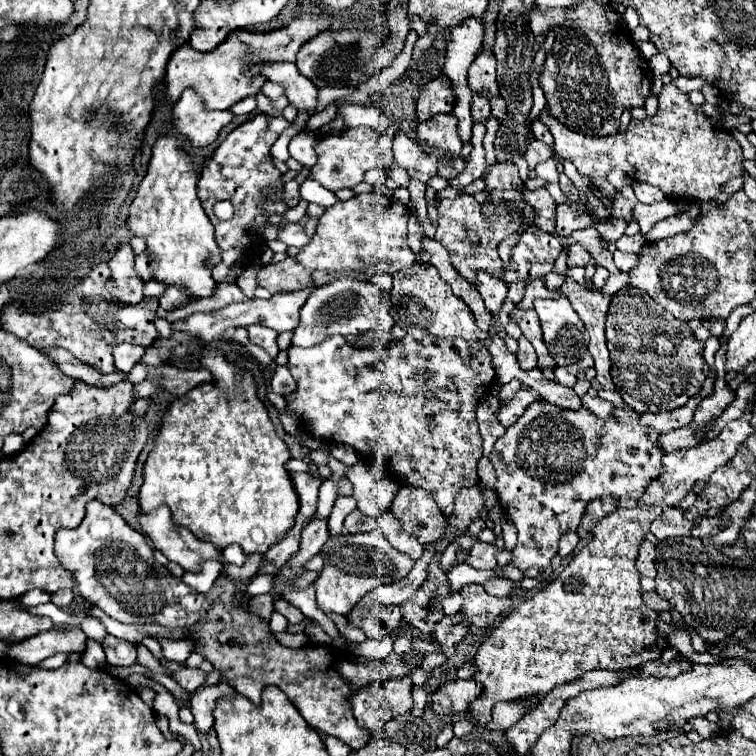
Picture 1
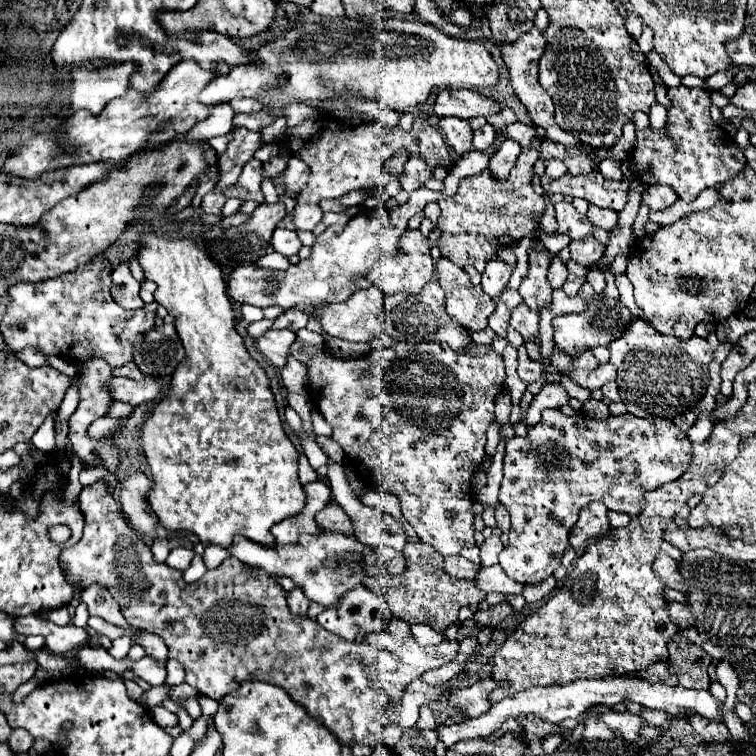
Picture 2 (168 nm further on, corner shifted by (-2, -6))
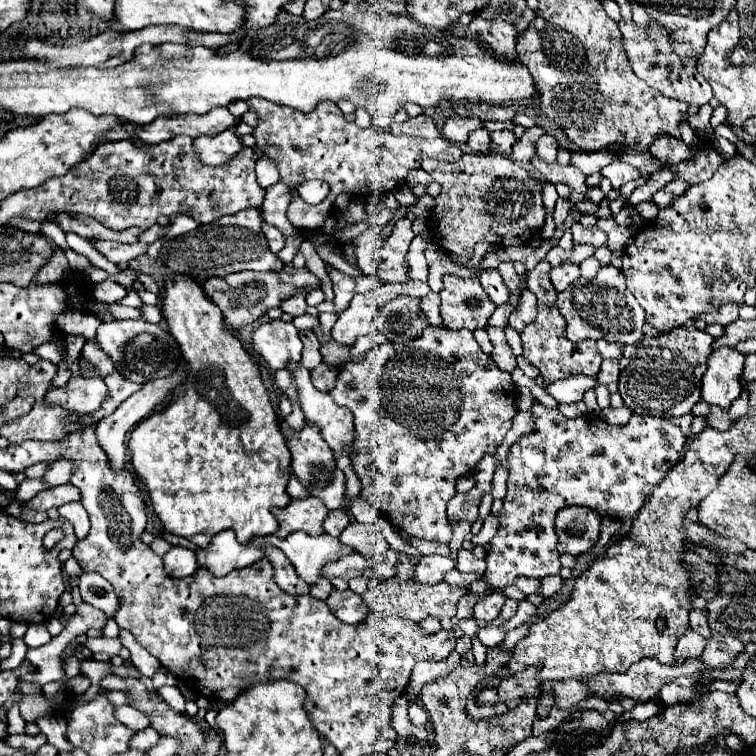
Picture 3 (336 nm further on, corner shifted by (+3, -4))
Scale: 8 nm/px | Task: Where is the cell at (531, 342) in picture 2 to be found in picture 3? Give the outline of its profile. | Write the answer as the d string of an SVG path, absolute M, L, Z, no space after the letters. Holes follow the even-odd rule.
M543 260L535 266L535 270L527 272L527 290L531 290L537 296L537 318L521 332L523 356L533 366L539 368L541 376L547 382L567 378L567 376L573 376L573 374L597 376L599 368L601 368L601 354L599 354L595 342L585 340L585 342L579 342L579 344L573 344L565 338L565 318L561 316L561 312L557 308L557 302L555 302L557 292L551 286L549 270L551 270L551 264L547 260Z

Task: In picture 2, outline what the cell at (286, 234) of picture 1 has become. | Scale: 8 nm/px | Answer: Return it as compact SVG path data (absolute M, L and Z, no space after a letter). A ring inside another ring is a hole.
M278 226L274 230L274 236L272 236L272 246L276 252L284 254L284 256L292 256L292 254L298 254L298 250L302 248L298 236L294 230L286 230L282 226Z

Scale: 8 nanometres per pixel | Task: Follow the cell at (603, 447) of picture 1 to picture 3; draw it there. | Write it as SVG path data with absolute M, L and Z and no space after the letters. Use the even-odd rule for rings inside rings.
M533 406L535 432L521 436L507 452L509 480L499 530L487 552L487 582L503 588L517 576L545 578L559 574L555 516L563 506L593 506L605 518L633 518L653 488L683 458L687 436L671 420L633 414L625 426L611 426L599 416L565 418L561 412Z

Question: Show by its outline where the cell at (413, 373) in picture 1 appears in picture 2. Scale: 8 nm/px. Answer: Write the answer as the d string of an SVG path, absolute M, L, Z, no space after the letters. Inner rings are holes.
M402 342L402 344L394 344L386 350L372 350L368 356L364 358L356 358L356 360L338 360L332 358L328 354L324 354L324 350L320 348L318 352L312 352L312 362L308 364L308 380L310 380L310 396L314 398L318 410L322 412L322 416L326 418L326 422L332 426L334 430L334 440L342 446L342 450L346 452L346 456L350 456L358 469L360 480L372 483L380 491L396 494L396 498L402 504L402 514L404 518L416 528L420 540L424 544L434 546L442 556L452 556L452 554L460 554L462 548L470 548L474 546L474 528L472 528L472 500L470 500L470 478L478 472L482 460L484 460L484 444L486 444L486 432L488 426L494 422L494 400L496 396L504 390L504 360L498 352L492 350L490 344L476 344L470 342L468 348L464 350L452 350L448 344L442 342L424 342L424 344L410 344L410 342Z

